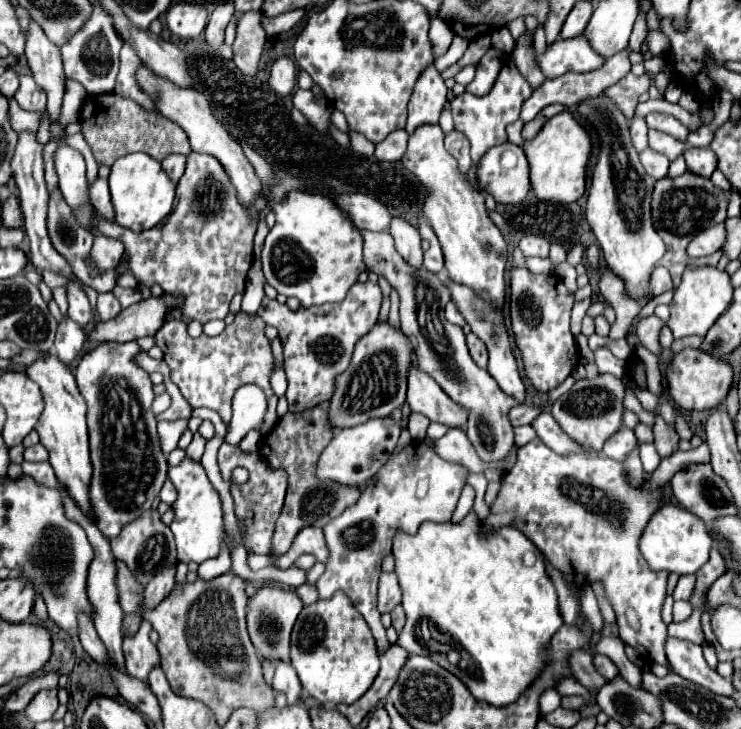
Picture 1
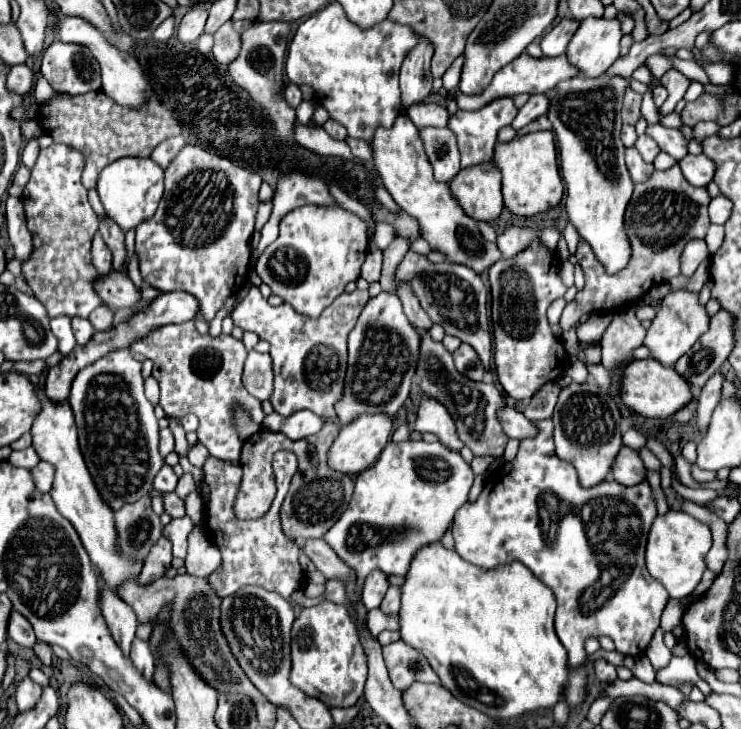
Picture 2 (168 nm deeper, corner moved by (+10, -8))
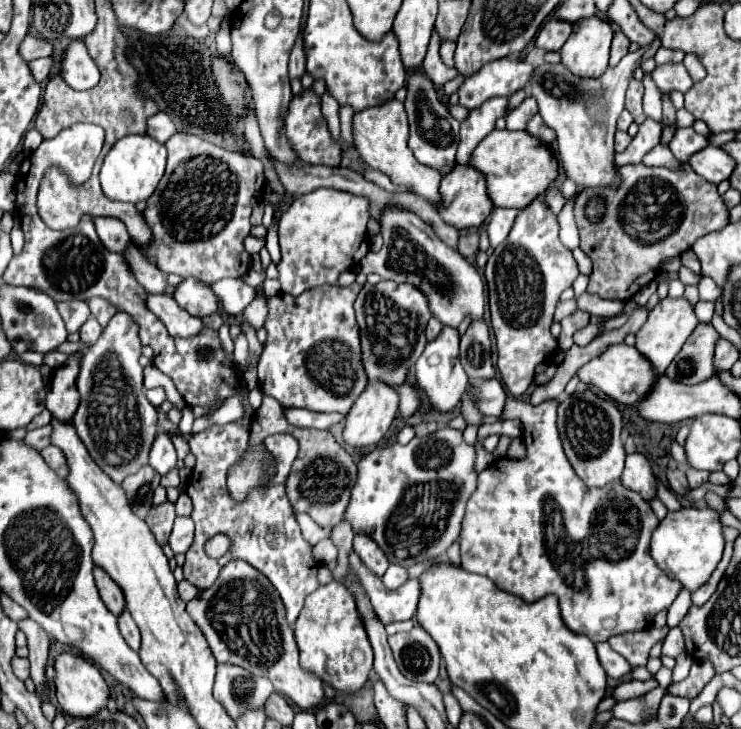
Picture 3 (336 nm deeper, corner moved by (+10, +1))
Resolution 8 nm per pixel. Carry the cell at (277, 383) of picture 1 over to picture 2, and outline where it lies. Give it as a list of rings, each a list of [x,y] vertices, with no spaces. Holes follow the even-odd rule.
[[[250,350],[242,382],[246,390],[258,400],[270,400],[274,392],[274,368],[270,354],[260,354],[256,350]]]

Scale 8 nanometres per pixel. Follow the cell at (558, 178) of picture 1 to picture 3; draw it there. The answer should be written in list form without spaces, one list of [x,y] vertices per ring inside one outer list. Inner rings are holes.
[[[494,129],[486,135],[480,145],[470,155],[470,165],[486,175],[488,197],[494,207],[514,207],[524,209],[534,197],[542,195],[548,185],[556,179],[558,163],[552,151],[542,145],[536,137],[530,137],[526,131],[498,131]]]

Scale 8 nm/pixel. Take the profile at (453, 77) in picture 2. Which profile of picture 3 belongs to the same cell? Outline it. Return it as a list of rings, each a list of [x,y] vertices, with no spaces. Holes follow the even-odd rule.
[[[446,39],[440,45],[440,57],[448,67],[454,67],[454,49],[456,49],[456,41],[452,39]]]

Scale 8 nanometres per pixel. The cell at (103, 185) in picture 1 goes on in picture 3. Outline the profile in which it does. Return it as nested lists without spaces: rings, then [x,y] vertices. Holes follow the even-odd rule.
[[[130,245],[130,251],[126,253],[126,257],[130,261],[130,267],[132,267],[134,277],[138,279],[138,283],[148,293],[154,293],[154,295],[166,293],[166,285],[168,285],[166,275],[154,263],[150,263],[140,249],[136,249],[134,245]]]

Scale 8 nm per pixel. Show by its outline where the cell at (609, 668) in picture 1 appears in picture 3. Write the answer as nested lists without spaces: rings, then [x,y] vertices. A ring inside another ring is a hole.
[[[598,643],[596,645],[596,651],[598,651],[598,659],[604,667],[604,671],[610,675],[610,677],[624,677],[626,673],[630,673],[630,665],[628,661],[618,655],[616,651],[612,651],[612,647],[608,643]]]

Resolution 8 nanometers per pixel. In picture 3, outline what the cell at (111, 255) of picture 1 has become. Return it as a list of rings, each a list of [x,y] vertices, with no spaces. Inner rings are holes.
[[[94,217],[94,225],[96,225],[98,237],[106,249],[116,251],[116,253],[126,251],[130,237],[128,237],[126,225],[122,225],[122,221],[118,221],[116,217]]]

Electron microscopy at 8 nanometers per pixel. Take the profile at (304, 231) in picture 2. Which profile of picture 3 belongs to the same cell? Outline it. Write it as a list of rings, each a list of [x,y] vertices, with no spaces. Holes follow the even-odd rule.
[[[316,189],[298,197],[282,215],[278,225],[282,261],[278,263],[278,279],[282,291],[300,295],[306,289],[336,283],[338,275],[350,269],[368,253],[366,223],[370,219],[370,201],[338,189]]]

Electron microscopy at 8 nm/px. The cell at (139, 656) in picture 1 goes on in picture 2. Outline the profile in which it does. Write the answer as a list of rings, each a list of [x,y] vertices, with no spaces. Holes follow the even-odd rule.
[[[104,588],[102,598],[100,598],[100,608],[102,608],[102,616],[108,624],[108,630],[114,638],[114,642],[122,648],[124,656],[130,656],[130,644],[134,640],[134,632],[136,632],[136,616],[134,612],[108,588]]]

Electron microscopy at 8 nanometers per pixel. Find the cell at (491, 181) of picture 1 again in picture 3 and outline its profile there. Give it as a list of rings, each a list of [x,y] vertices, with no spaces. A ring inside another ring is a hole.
[[[458,165],[458,167],[454,167],[452,173],[442,177],[442,181],[440,181],[440,205],[438,205],[438,213],[440,213],[440,217],[448,225],[452,225],[456,229],[480,227],[488,219],[492,209],[494,209],[494,205],[492,205],[492,201],[488,197],[488,191],[486,191],[486,179],[474,167]]]

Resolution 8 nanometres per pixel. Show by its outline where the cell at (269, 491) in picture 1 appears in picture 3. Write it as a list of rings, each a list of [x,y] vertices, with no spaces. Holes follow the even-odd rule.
[[[236,423],[216,425],[198,435],[192,435],[188,443],[192,455],[196,457],[196,465],[192,469],[186,487],[186,493],[194,503],[192,519],[196,523],[196,535],[192,547],[186,553],[184,579],[188,579],[200,589],[208,589],[228,561],[244,559],[260,573],[264,573],[270,579],[270,583],[276,587],[276,591],[280,593],[286,605],[286,619],[294,629],[294,623],[300,615],[306,595],[318,589],[318,579],[316,579],[318,563],[312,555],[312,545],[302,537],[284,489],[294,457],[298,455],[298,441],[292,435],[282,435],[282,433],[264,439],[264,447],[268,453],[272,453],[272,459],[276,463],[276,473],[272,475],[270,483],[252,489],[244,501],[234,501],[230,497],[226,487],[226,477],[228,477],[228,469],[236,465],[250,447],[246,429],[242,429]],[[216,533],[228,533],[232,537],[232,549],[220,559],[208,559],[208,555],[204,553],[204,543]]]

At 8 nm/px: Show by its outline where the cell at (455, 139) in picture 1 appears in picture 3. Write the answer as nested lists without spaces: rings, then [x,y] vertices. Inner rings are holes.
[[[412,71],[408,81],[406,81],[406,113],[408,113],[408,123],[410,123],[410,139],[408,139],[408,147],[412,149],[414,157],[428,167],[440,169],[448,163],[454,163],[456,159],[456,147],[458,147],[458,131],[460,131],[460,123],[450,115],[450,111],[440,103],[438,93],[436,93],[436,85],[422,73],[422,71]]]

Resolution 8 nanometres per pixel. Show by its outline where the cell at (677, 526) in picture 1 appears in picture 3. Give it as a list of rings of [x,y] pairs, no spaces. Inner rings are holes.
[[[684,507],[680,511],[668,513],[652,535],[650,553],[658,563],[658,567],[662,567],[670,577],[678,579],[684,589],[696,591],[710,579],[724,553],[720,513],[714,509],[698,509],[698,507]]]

